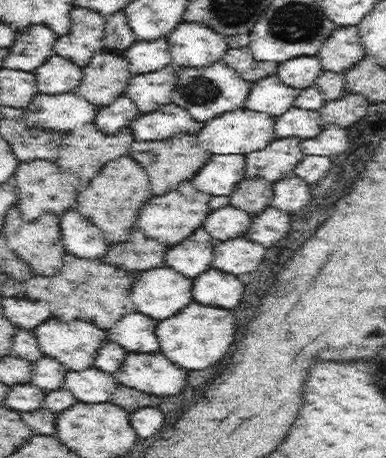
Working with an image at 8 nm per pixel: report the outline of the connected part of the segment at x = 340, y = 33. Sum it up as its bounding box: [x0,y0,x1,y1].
[316,26,366,73]

